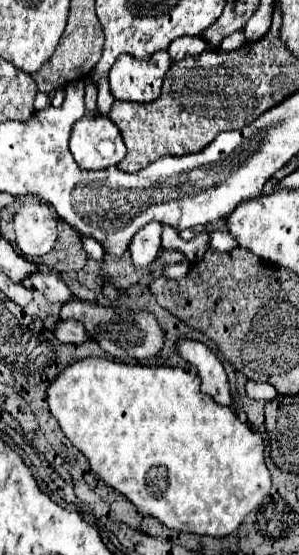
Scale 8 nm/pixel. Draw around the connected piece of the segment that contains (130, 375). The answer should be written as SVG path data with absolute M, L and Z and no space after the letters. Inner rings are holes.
M78 359L66 369L62 369L46 387L46 401L50 407L52 417L58 421L62 433L70 439L70 443L82 451L92 467L92 471L110 487L126 495L142 513L154 515L164 525L178 529L182 533L196 533L196 535L210 535L210 537L226 537L234 533L242 519L262 503L270 493L270 471L264 463L264 443L262 437L248 427L248 423L242 423L230 407L222 407L214 403L208 395L202 395L200 391L200 377L182 369L182 367L144 367L144 365L126 365L112 359Z

